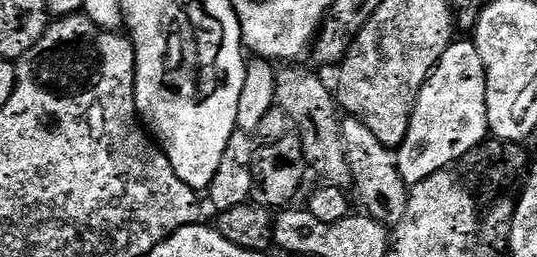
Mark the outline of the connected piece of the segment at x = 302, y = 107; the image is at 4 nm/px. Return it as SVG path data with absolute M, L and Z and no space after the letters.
M287 64L276 73L277 92L275 101L290 116L294 129L303 140L303 151L308 167L320 174L324 183L332 186L351 186L351 173L347 149L343 143L341 129L341 110L337 105L336 95L315 74L298 70L298 65Z

